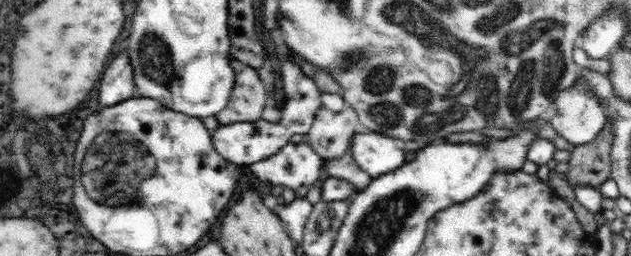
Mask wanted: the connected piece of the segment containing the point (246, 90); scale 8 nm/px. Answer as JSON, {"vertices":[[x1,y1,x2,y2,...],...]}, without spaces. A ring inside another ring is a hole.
{"vertices":[[231,59,236,73,236,84,232,89,232,100,216,116,222,126,237,123,262,123,262,112,268,99,267,91,254,67,239,60]]}

